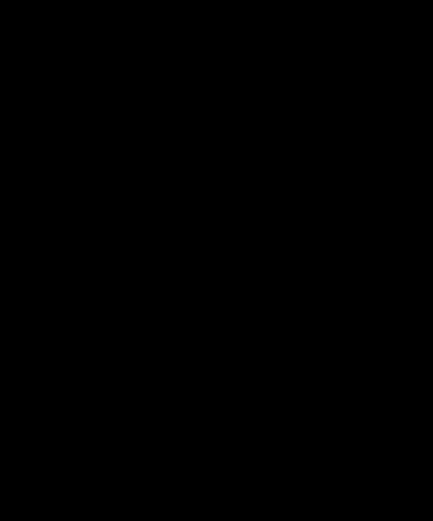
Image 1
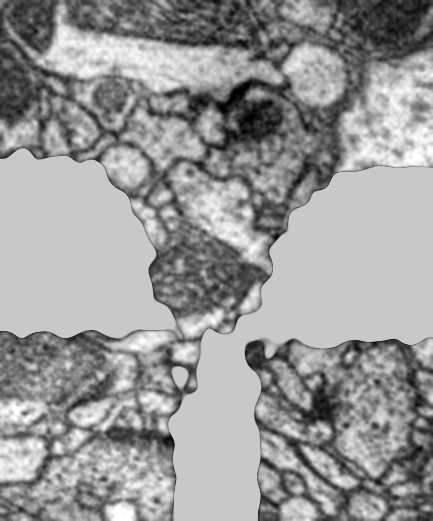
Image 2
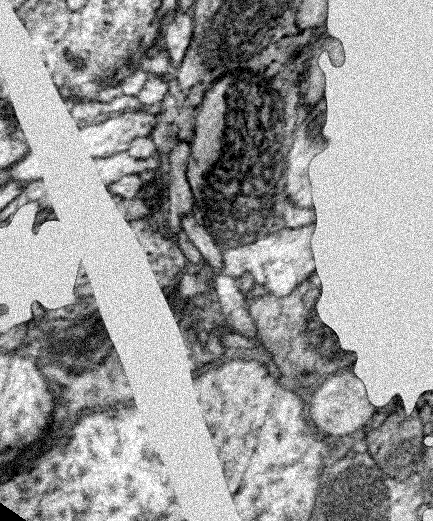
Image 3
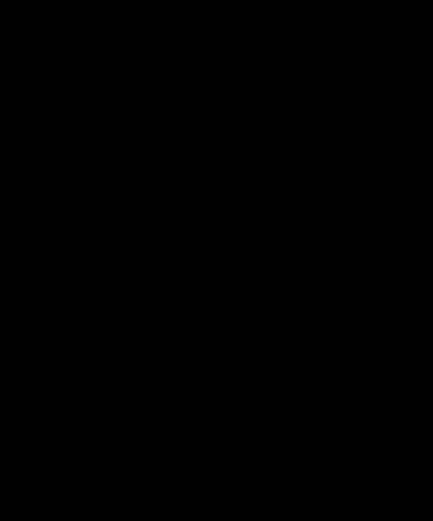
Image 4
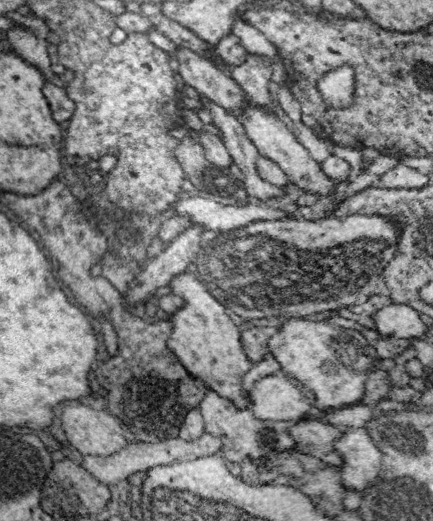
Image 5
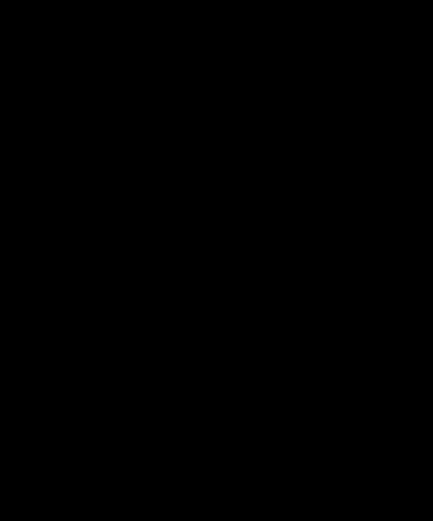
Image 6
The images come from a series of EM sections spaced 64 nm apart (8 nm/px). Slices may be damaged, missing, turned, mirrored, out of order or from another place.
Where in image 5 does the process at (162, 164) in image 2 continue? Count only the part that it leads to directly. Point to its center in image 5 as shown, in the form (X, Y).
(241, 435)

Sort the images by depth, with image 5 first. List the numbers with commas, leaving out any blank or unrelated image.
5, 3, 2

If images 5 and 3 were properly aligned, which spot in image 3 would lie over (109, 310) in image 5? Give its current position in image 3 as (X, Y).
(234, 333)

